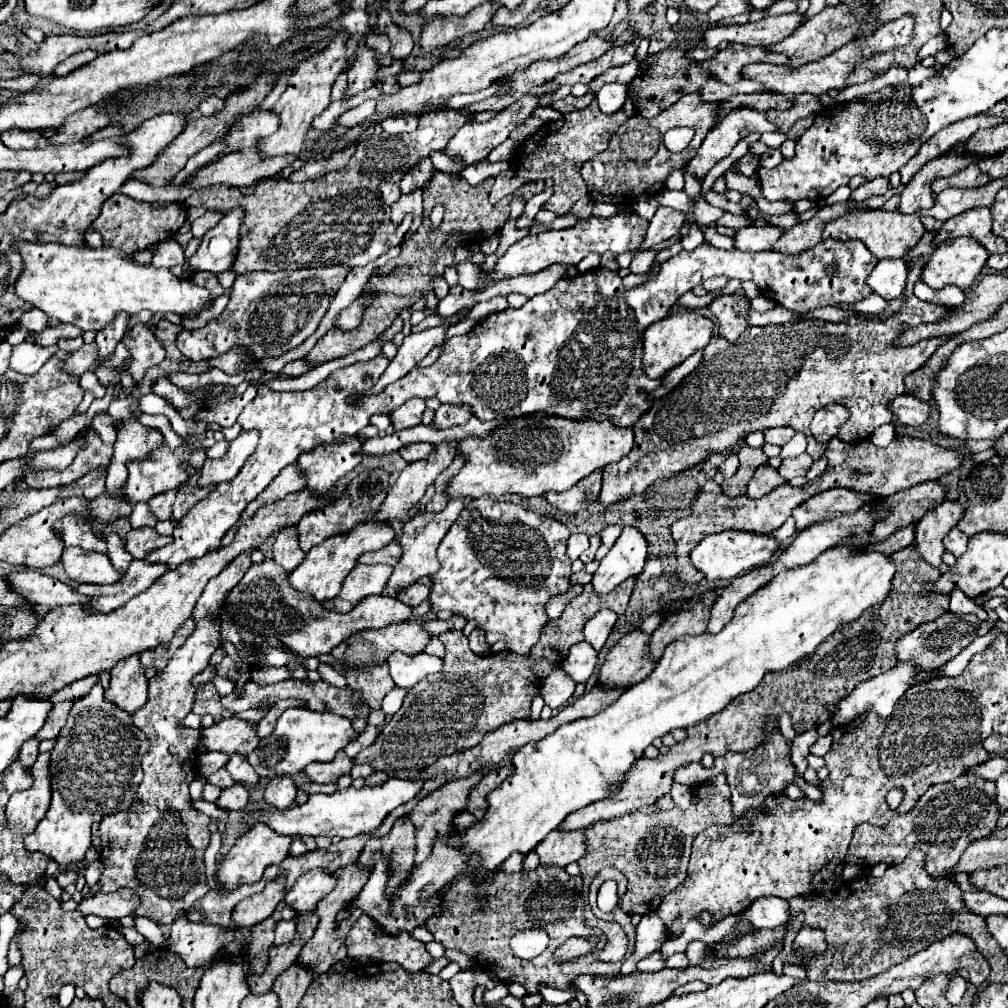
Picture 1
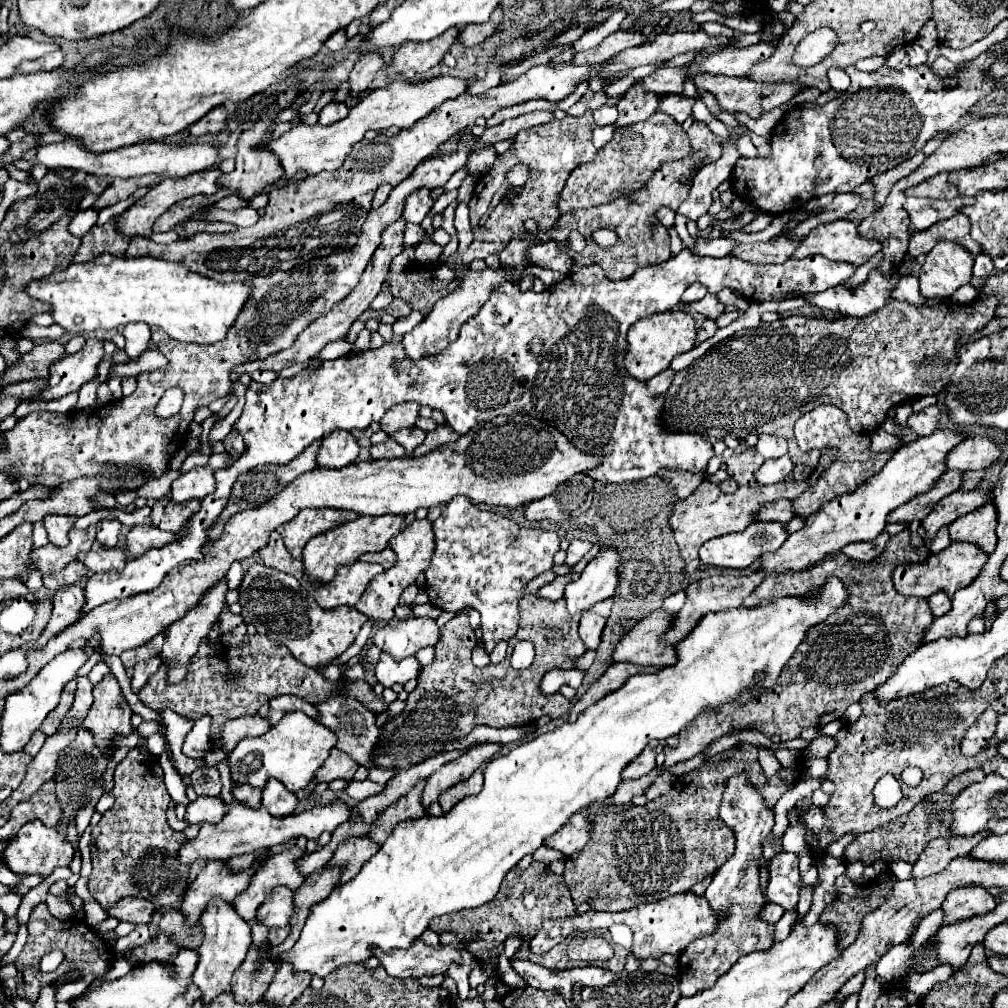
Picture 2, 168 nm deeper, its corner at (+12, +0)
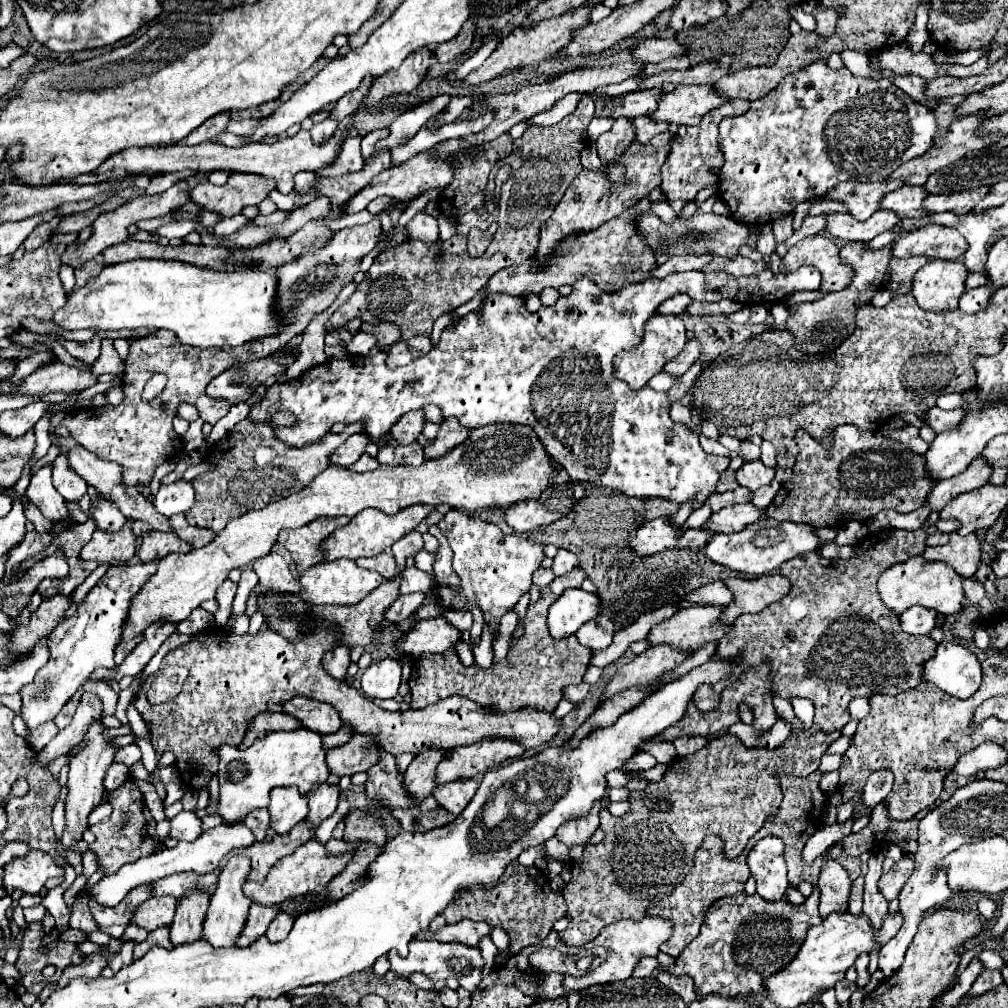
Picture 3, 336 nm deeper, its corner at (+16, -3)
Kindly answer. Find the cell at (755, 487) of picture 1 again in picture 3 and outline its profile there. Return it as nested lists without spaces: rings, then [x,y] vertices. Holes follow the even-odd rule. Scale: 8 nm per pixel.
[[[742,441],[742,445],[740,445],[740,453],[738,453],[738,455],[744,459],[744,463],[748,463],[748,461],[756,461],[756,459],[760,459],[760,447],[752,445],[750,441]]]

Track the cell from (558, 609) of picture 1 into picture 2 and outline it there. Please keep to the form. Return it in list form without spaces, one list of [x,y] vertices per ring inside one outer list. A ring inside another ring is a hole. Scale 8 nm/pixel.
[[[570,570],[566,576],[556,576],[550,584],[546,584],[542,590],[540,590],[540,596],[548,598],[548,600],[560,600],[564,596],[564,588],[568,582],[576,580],[580,574],[576,570]]]

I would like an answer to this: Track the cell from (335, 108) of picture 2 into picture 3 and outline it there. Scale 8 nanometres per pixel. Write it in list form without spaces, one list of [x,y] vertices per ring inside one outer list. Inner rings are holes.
[[[324,119],[324,121],[316,123],[316,125],[310,129],[312,141],[322,143],[322,141],[326,141],[328,137],[332,137],[336,129],[338,129],[338,121],[334,121],[334,119]]]

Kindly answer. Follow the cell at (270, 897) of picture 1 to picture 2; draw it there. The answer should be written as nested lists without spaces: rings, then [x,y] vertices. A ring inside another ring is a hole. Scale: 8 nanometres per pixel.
[[[294,846],[288,848],[280,854],[272,854],[252,876],[248,888],[234,898],[234,908],[236,912],[248,920],[256,920],[256,908],[264,902],[264,898],[276,888],[276,886],[286,886],[292,892],[296,892],[302,882],[304,874],[298,868],[298,860],[306,854],[306,850]]]

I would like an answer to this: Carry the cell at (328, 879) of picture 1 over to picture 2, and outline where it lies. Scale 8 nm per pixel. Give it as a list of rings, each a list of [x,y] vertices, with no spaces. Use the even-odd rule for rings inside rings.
[[[274,888],[272,894],[264,900],[258,908],[256,922],[264,924],[266,928],[284,928],[292,916],[292,892],[288,888]]]

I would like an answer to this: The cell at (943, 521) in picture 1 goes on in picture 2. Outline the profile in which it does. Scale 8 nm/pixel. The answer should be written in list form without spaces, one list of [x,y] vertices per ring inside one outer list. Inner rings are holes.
[[[968,490],[968,492],[954,492],[952,496],[946,496],[936,504],[936,508],[922,520],[922,526],[930,536],[936,536],[936,532],[942,526],[952,524],[956,518],[978,510],[988,502],[990,492],[988,490]]]

